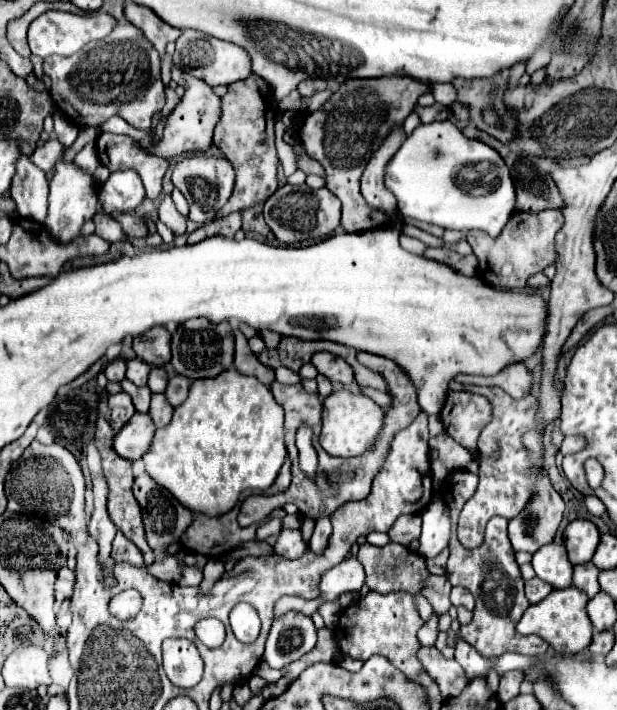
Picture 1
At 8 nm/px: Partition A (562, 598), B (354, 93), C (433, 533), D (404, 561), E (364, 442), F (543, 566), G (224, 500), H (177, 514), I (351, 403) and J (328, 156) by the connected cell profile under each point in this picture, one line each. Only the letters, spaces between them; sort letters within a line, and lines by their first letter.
A
B J
C
D
E I
F
G
H

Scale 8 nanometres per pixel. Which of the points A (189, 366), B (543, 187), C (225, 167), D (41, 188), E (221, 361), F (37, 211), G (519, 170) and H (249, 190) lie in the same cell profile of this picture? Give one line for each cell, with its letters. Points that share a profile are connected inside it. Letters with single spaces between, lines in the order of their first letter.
A E
B G
C
D F
H

